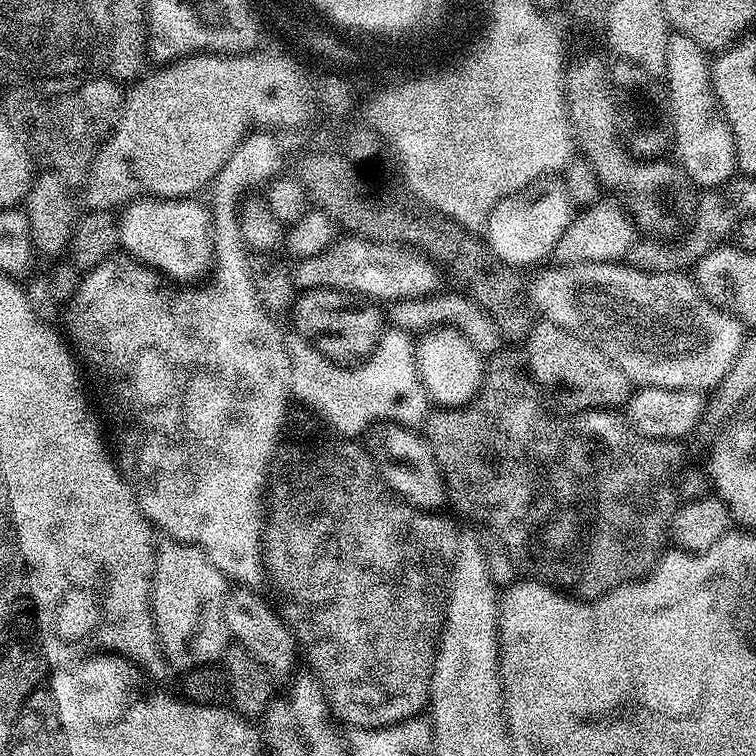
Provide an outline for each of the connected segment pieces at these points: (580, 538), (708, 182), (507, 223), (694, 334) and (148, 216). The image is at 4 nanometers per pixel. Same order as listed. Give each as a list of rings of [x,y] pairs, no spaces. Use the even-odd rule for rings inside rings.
[[[496,368],[493,372],[491,369],[485,375],[484,383],[476,391],[475,398],[464,407],[429,411],[426,417],[426,439],[432,447],[432,453],[436,455],[440,473],[444,476],[446,496],[450,504],[462,515],[473,516],[474,519],[488,524],[489,530],[504,543],[501,544],[503,551],[508,553],[508,557],[521,573],[573,597],[594,600],[597,596],[613,592],[618,586],[648,575],[665,551],[666,533],[669,531],[672,515],[678,507],[676,476],[686,464],[683,443],[674,440],[651,440],[649,436],[641,436],[623,415],[612,410],[589,410],[559,416],[544,405],[545,393],[540,385],[531,375],[521,372],[515,372],[512,368]]]
[[[673,31],[666,46],[666,66],[666,100],[668,96],[672,107],[670,132],[674,137],[675,159],[693,185],[701,184],[704,190],[719,188],[737,175],[738,165],[732,128],[716,103],[716,91],[712,88],[709,53],[694,38]]]
[[[541,178],[527,184],[522,190],[502,198],[488,216],[486,244],[492,255],[505,264],[536,264],[555,253],[558,238],[566,234],[574,215],[574,205],[566,194],[566,186],[560,178]]]
[[[582,262],[581,264],[556,264],[545,272],[537,274],[530,280],[530,303],[543,319],[549,320],[551,324],[556,324],[564,328],[570,334],[574,334],[580,340],[585,340],[590,346],[594,346],[606,358],[610,358],[617,366],[627,374],[633,385],[641,388],[669,388],[670,390],[694,390],[695,392],[707,393],[709,390],[717,388],[722,382],[722,378],[730,370],[730,366],[738,358],[746,339],[745,325],[740,323],[737,316],[732,316],[726,310],[710,303],[702,295],[700,289],[696,287],[691,279],[688,280],[683,275],[683,271],[674,272],[643,272],[634,270],[627,262]]]
[[[141,198],[133,200],[119,213],[120,228],[119,247],[129,257],[138,252],[142,244],[152,246],[156,252],[166,254],[174,262],[188,262],[196,256],[196,240],[204,240],[204,223],[206,208],[199,204],[199,199],[158,200]],[[124,212],[124,213],[123,213]],[[125,248],[125,249],[124,249]]]

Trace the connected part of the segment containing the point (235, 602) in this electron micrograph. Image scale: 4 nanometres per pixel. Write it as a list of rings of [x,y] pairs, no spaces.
[[[243,586],[229,591],[224,603],[224,621],[231,639],[273,677],[291,673],[296,664],[296,652],[298,656],[298,641],[283,615],[278,614],[277,609],[275,612],[260,595],[257,589]]]

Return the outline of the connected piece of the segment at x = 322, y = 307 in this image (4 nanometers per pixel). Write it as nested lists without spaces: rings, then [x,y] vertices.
[[[309,288],[297,295],[290,309],[295,331],[315,344],[324,357],[341,366],[355,366],[371,356],[386,328],[381,305],[350,292],[333,288]]]

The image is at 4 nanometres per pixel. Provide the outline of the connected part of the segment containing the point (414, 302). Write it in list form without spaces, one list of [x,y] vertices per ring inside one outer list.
[[[444,290],[418,299],[397,300],[389,307],[391,308],[388,310],[389,321],[391,323],[393,321],[395,323],[393,325],[399,331],[405,331],[409,334],[422,334],[441,326],[454,327],[481,355],[490,356],[501,346],[504,346],[501,328],[490,315],[478,306],[473,298],[465,293],[462,294]]]

